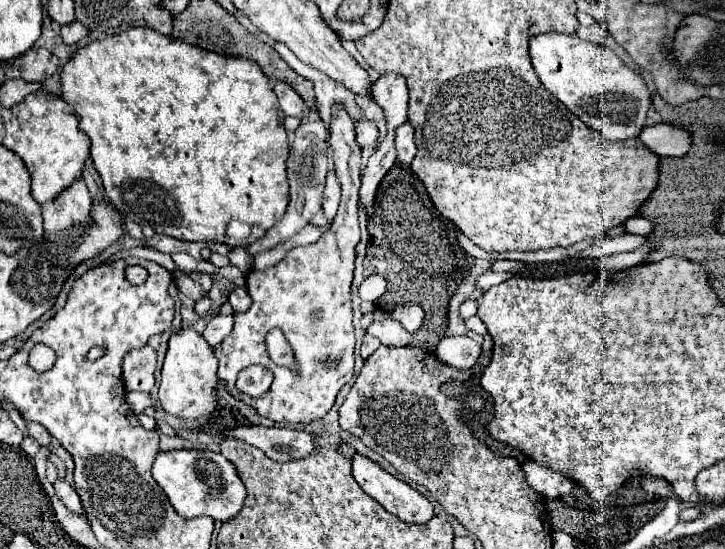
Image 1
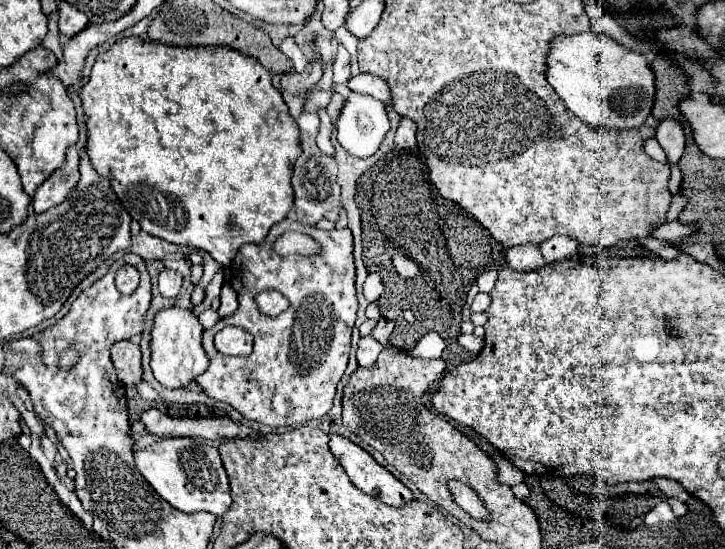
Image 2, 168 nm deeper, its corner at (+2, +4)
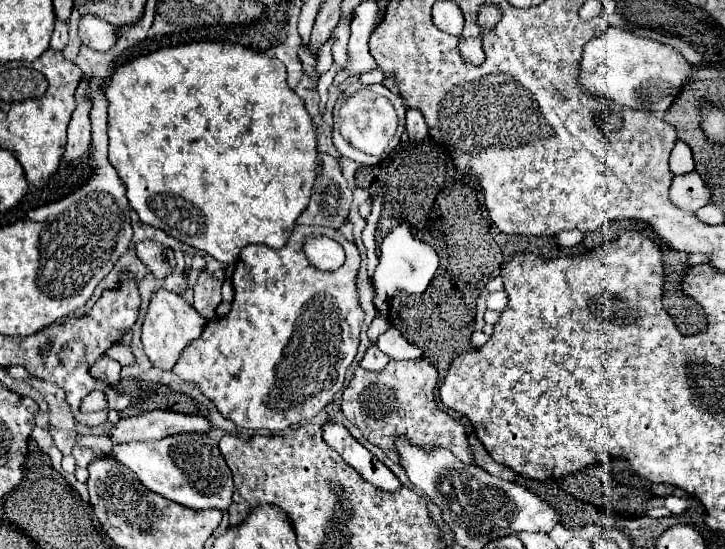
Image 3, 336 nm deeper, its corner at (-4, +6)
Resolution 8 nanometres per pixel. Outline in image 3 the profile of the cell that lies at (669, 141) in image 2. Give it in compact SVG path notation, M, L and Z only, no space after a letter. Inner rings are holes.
M678 140L678 144L672 148L670 154L670 170L674 176L682 176L694 170L694 160L692 160L692 152L690 146L684 144L682 140Z

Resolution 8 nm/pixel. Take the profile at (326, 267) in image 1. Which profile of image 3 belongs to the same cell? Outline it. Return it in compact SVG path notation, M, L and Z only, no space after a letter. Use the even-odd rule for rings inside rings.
M296 224L290 240L278 250L266 244L246 246L232 274L234 300L230 312L224 318L206 322L202 336L182 352L172 372L194 382L214 402L218 412L240 428L266 428L276 432L314 418L340 392L346 370L358 350L358 334L364 320L356 292L358 268L360 256L356 244L346 240L338 230L322 226ZM307 236L328 236L336 240L346 252L346 262L332 272L316 270L304 258L303 239Z

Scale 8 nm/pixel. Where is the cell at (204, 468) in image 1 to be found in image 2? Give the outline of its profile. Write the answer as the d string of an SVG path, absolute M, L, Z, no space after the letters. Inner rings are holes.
M164 438L136 452L136 466L152 488L180 512L210 512L222 516L230 504L230 482L218 448L198 444L192 438Z

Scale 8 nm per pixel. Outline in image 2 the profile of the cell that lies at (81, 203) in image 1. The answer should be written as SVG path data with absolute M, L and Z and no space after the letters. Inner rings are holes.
M76 146L68 148L66 152L66 162L62 168L58 168L46 182L44 186L40 186L32 198L32 206L36 214L42 214L44 210L58 206L60 202L68 200L68 194L72 194L72 190L76 188L76 182L80 180L80 172L78 172L78 150Z

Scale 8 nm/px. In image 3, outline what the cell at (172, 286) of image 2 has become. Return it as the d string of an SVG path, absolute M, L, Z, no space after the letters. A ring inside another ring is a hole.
M142 240L138 244L134 244L136 250L136 258L148 266L148 270L152 272L152 276L156 276L158 280L170 276L174 272L176 260L174 260L174 252L172 248L156 242L156 240Z

